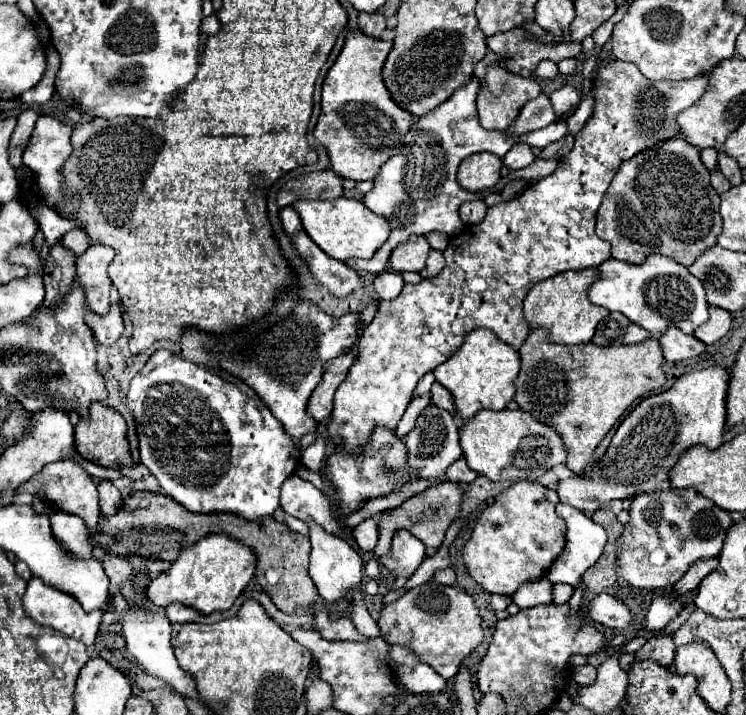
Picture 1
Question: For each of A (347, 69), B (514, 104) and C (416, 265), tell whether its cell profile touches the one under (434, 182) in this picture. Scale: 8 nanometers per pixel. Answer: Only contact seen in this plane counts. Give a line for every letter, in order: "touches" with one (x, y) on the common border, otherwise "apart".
A: touches (397, 152)
B: touches (478, 117)
C: touches (401, 244)

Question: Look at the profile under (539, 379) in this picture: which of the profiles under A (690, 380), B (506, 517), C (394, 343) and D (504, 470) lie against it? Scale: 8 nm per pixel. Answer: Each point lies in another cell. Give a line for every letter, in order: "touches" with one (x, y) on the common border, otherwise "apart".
A: touches (587, 472)
B: apart
C: touches (524, 341)
D: touches (549, 427)

